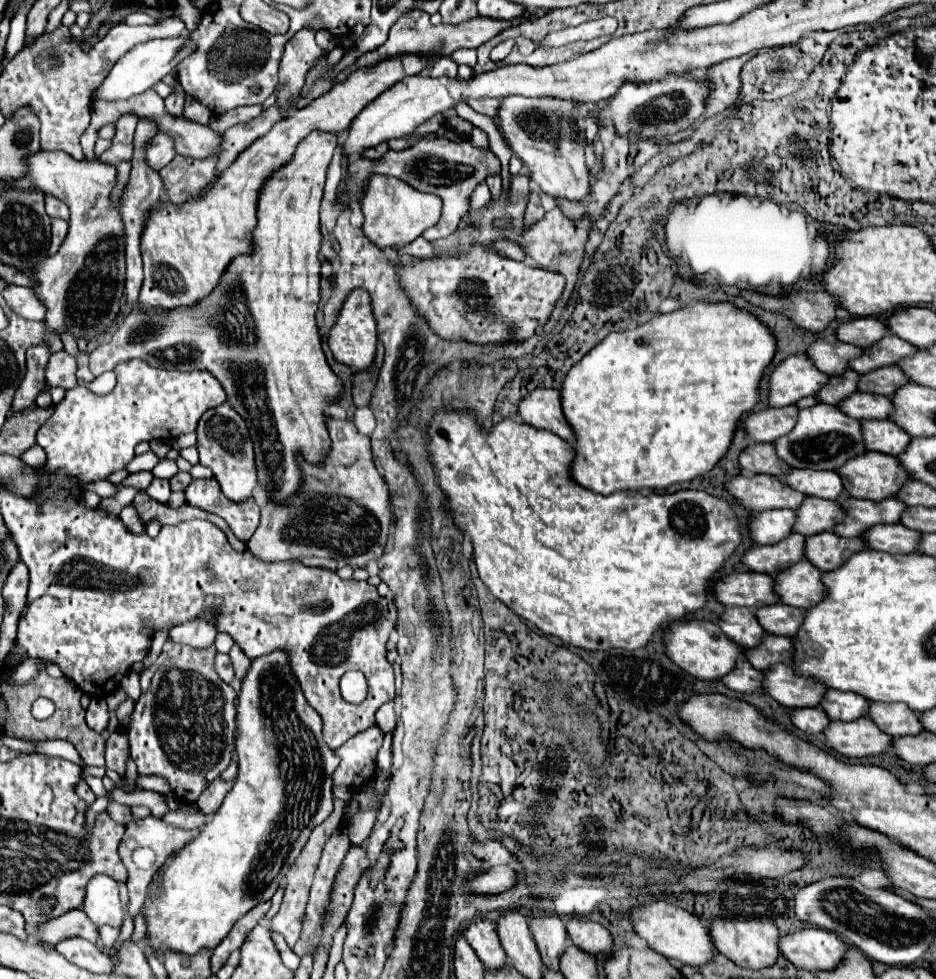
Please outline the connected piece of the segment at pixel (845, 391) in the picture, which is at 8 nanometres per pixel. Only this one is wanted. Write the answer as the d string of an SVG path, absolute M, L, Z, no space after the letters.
M848 369L848 371L844 371L844 375L830 377L828 387L822 387L816 397L822 403L838 405L840 401L844 401L846 397L850 397L858 389L858 381L860 381L860 373L856 373L854 369Z

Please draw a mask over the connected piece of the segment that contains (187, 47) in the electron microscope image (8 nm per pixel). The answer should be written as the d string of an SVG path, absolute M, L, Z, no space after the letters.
M176 37L176 39L152 39L148 43L140 43L138 47L134 47L132 51L128 51L128 55L120 57L116 61L116 65L108 71L106 79L100 83L100 87L94 89L92 93L92 105L96 101L122 101L122 99L130 99L134 95L144 93L146 89L150 89L152 85L156 85L158 81L162 81L162 77L166 77L168 73L172 73L176 69L176 65L188 57L194 51L194 43L186 37Z

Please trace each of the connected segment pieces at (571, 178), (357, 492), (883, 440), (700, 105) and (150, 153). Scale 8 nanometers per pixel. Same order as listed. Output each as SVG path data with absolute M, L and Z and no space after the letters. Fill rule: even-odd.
M514 95L500 101L498 115L504 139L510 143L510 149L524 161L532 181L536 181L536 185L546 195L568 201L582 201L590 193L592 177L584 161L584 147L574 143L570 125L580 123L578 105L564 103L560 99L530 99Z
M328 419L328 431L332 439L332 451L324 459L322 467L302 463L304 473L304 487L300 495L290 499L284 505L270 503L262 509L262 519L246 543L248 551L266 563L274 561L288 561L296 557L330 557L336 561L344 561L352 567L366 567L368 561L380 559L384 555L384 547L390 535L390 527L394 525L394 507L388 493L388 483L378 473L374 459L372 459L372 443L370 437L360 435L352 421L334 421Z
M864 421L864 441L868 451L878 451L898 457L912 441L908 433L892 421Z
M670 73L660 81L644 81L644 83L622 83L618 93L598 111L590 115L598 121L600 127L608 123L614 127L616 135L640 135L640 139L650 137L668 137L678 131L684 131L696 123L696 119L706 111L708 97L712 93L712 85L708 81L700 81L690 77L688 73Z
M158 133L144 145L144 159L154 171L160 171L164 165L168 165L174 155L176 155L176 151L174 151L172 139L168 139L168 135Z

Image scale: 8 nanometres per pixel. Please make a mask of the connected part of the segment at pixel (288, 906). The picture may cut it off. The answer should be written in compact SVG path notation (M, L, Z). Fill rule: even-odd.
M334 798L334 809L332 813L328 815L328 819L324 823L320 823L308 843L304 845L304 851L300 853L300 857L296 859L292 871L288 871L288 877L286 877L286 891L284 891L284 899L282 899L282 905L280 905L280 911L272 917L270 921L270 929L282 933L286 937L286 943L294 945L298 941L298 935L300 935L300 929L302 929L302 917L304 917L304 911L306 911L306 905L308 905L308 895L310 895L310 887L312 887L312 881L314 881L314 873L316 873L316 867L318 867L318 861L322 857L322 849L326 845L326 841L330 839L330 835L344 823L344 807L346 803L340 801L340 799Z

